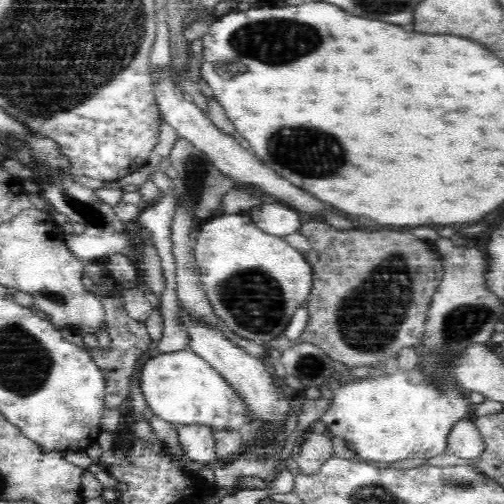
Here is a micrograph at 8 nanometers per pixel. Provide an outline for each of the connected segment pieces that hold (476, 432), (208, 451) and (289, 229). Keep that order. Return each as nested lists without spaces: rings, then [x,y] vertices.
[[[474,419],[458,422],[452,430],[448,453],[470,459],[484,455],[486,444]]]
[[[192,422],[176,426],[179,443],[188,454],[188,459],[204,462],[215,456],[215,428],[202,422]]]
[[[263,201],[252,206],[248,214],[264,232],[280,236],[297,232],[304,219],[302,214],[291,207]]]

